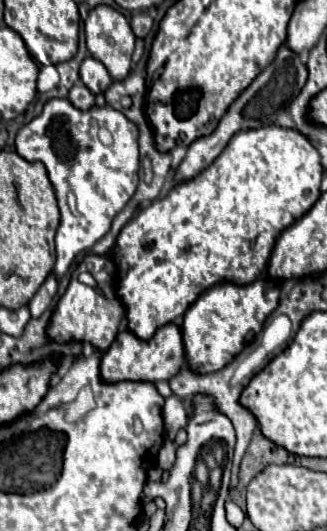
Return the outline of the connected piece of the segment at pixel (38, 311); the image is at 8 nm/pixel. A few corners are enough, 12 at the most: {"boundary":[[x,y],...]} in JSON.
{"boundary":[[51,274],[29,302],[31,318],[39,318],[57,292],[55,274]]}

